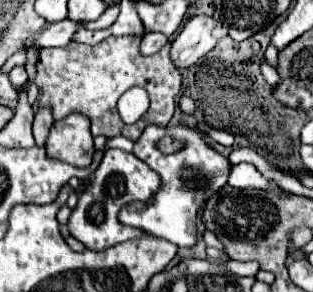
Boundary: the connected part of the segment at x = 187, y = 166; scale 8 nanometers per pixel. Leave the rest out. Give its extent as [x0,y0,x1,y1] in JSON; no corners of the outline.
[119,124,231,246]

